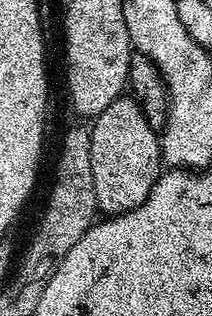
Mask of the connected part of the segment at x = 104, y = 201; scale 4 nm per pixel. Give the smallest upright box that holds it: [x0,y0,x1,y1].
[90,96,162,216]

